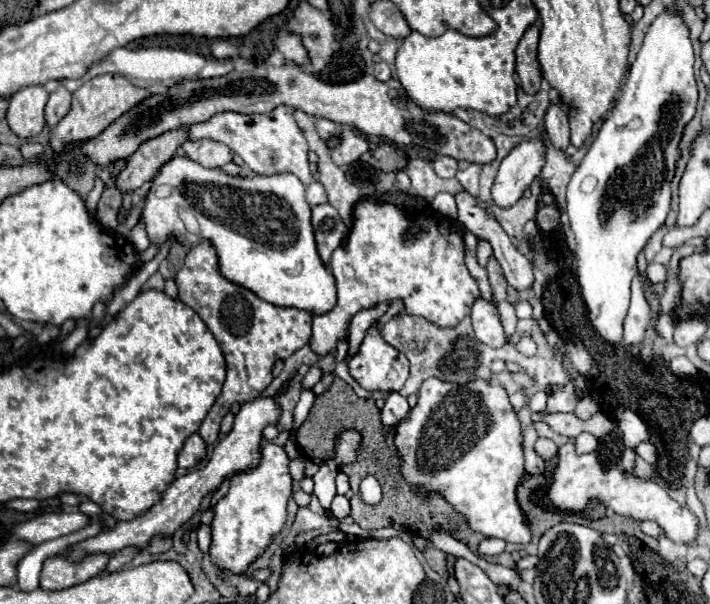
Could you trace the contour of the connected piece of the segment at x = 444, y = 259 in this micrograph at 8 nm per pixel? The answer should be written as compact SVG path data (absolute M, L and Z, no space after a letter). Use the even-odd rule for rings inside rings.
M360 201L354 209L354 225L346 237L346 243L338 247L330 261L330 271L334 279L338 281L338 303L336 307L326 315L314 315L312 325L312 349L322 357L336 349L336 343L340 337L348 335L350 319L362 311L370 309L378 303L392 303L394 299L404 299L406 307L402 313L412 313L426 317L428 321L440 325L440 327L454 327L460 319L464 319L470 313L472 303L480 297L476 279L470 277L466 265L464 265L464 239L460 233L452 229L452 221L444 219L442 215L420 215L416 219L408 217L402 209L390 203L374 203L374 201ZM412 223L418 223L418 231L412 239L408 239L404 233L412 227Z

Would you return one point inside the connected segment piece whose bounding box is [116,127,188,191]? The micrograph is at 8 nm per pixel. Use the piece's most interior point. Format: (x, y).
(146, 162)

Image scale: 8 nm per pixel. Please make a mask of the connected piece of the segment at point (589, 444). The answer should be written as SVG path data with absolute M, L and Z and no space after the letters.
M580 433L580 435L574 439L574 445L576 445L576 453L582 455L582 453L592 453L592 451L596 451L598 441L596 441L596 437L590 435L590 433Z

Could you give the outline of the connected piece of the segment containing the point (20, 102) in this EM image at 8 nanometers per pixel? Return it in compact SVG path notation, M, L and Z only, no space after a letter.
M28 85L12 93L6 109L6 121L12 133L16 133L22 139L36 137L46 125L44 121L46 101L48 91L42 85Z

